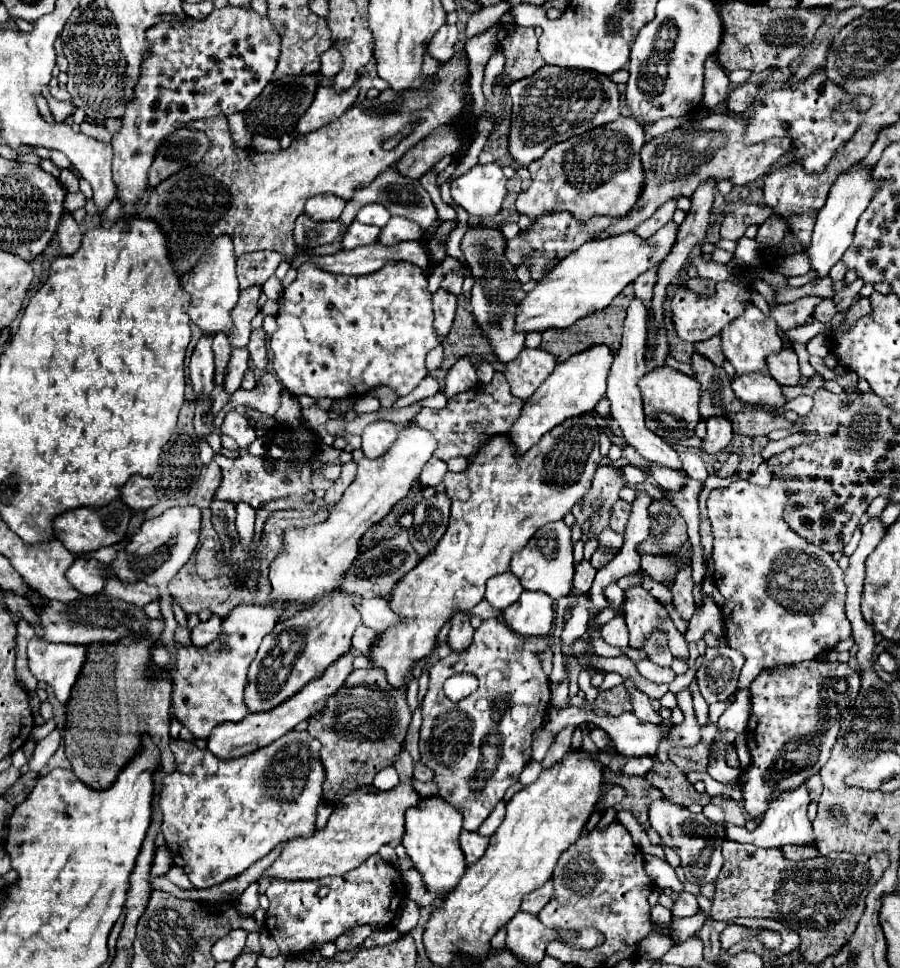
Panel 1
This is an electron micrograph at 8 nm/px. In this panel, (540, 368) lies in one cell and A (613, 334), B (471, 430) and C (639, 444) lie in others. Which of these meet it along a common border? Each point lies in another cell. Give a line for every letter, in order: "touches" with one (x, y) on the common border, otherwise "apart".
A: touches (549, 352)
B: touches (510, 388)
C: apart

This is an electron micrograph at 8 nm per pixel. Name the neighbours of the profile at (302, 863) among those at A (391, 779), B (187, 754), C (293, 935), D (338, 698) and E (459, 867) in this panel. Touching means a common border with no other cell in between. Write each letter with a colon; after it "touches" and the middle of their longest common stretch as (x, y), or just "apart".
A: touches (393, 787)
B: touches (302, 836)
C: touches (326, 876)
D: touches (351, 791)
E: touches (404, 818)

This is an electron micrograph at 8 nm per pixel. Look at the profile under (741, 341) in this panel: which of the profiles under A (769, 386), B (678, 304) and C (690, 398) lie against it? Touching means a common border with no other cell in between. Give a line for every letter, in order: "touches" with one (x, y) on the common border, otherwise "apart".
A: touches (753, 372)
B: touches (734, 318)
C: apart

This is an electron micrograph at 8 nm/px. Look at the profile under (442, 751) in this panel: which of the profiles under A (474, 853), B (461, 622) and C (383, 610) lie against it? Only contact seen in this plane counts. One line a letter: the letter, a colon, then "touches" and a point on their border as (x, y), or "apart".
A: touches (469, 830)
B: touches (469, 645)
C: apart

